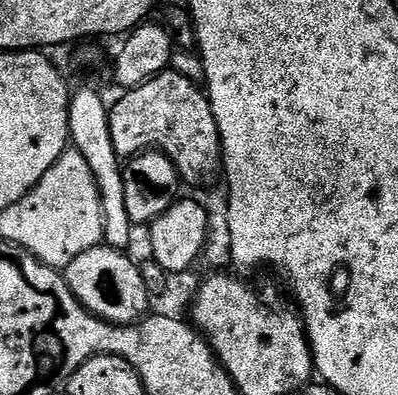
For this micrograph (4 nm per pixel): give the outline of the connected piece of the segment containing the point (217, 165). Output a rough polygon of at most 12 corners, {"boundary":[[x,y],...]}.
{"boundary":[[167,71],[109,106],[120,158],[161,151],[187,186],[224,173],[209,96]]}

